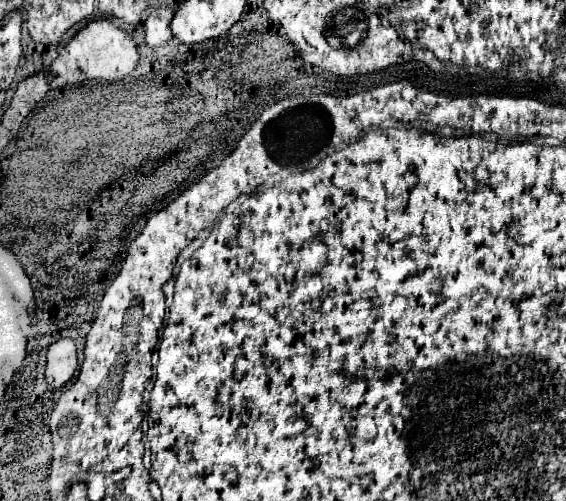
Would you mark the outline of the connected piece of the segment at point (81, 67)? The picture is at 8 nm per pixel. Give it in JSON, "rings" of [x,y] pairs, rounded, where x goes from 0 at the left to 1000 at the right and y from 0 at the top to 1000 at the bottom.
{"rings":[[[161,40],[154,44],[125,84],[104,104],[101,120],[87,132],[87,148],[97,148],[90,172],[136,172],[150,160],[214,160],[228,152],[246,120],[242,84],[214,56],[193,40]]]}

